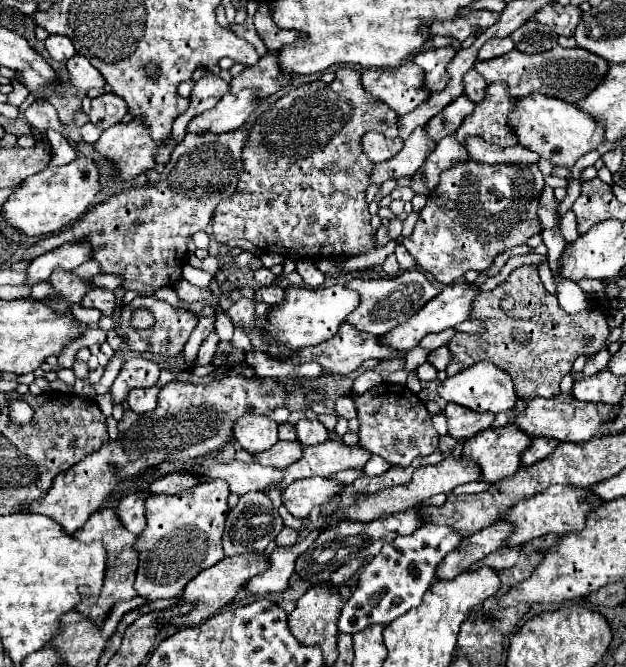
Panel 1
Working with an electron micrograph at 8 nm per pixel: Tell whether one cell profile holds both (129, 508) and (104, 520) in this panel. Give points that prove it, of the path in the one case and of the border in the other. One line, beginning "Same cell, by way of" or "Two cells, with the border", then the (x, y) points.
Two cells, with the border (115, 509), (115, 514), (119, 515), (119, 520), (123, 523), (123, 526), (126, 527), (128, 531), (131, 531), (131, 534), (139, 534)

